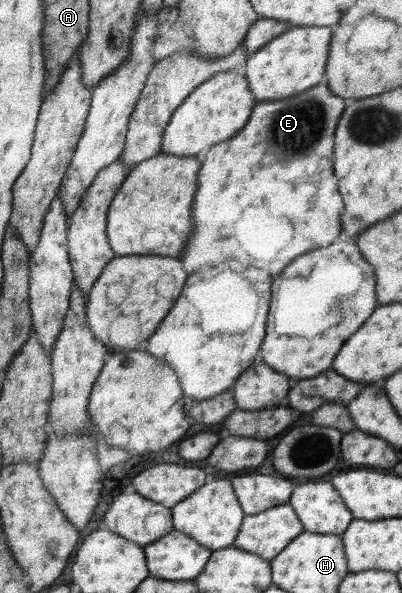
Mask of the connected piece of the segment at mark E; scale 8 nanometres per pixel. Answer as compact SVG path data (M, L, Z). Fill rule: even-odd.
M321 84L319 88L311 88L311 92L298 93L279 102L257 104L235 140L211 147L209 158L201 168L199 192L195 196L197 230L183 256L187 272L213 268L226 261L229 264L237 262L237 270L243 262L245 266L265 268L271 276L279 276L297 256L331 246L339 238L351 240L349 236L343 236L341 214L345 210L345 200L335 176L335 132L343 112L345 100L331 94L331 90Z

